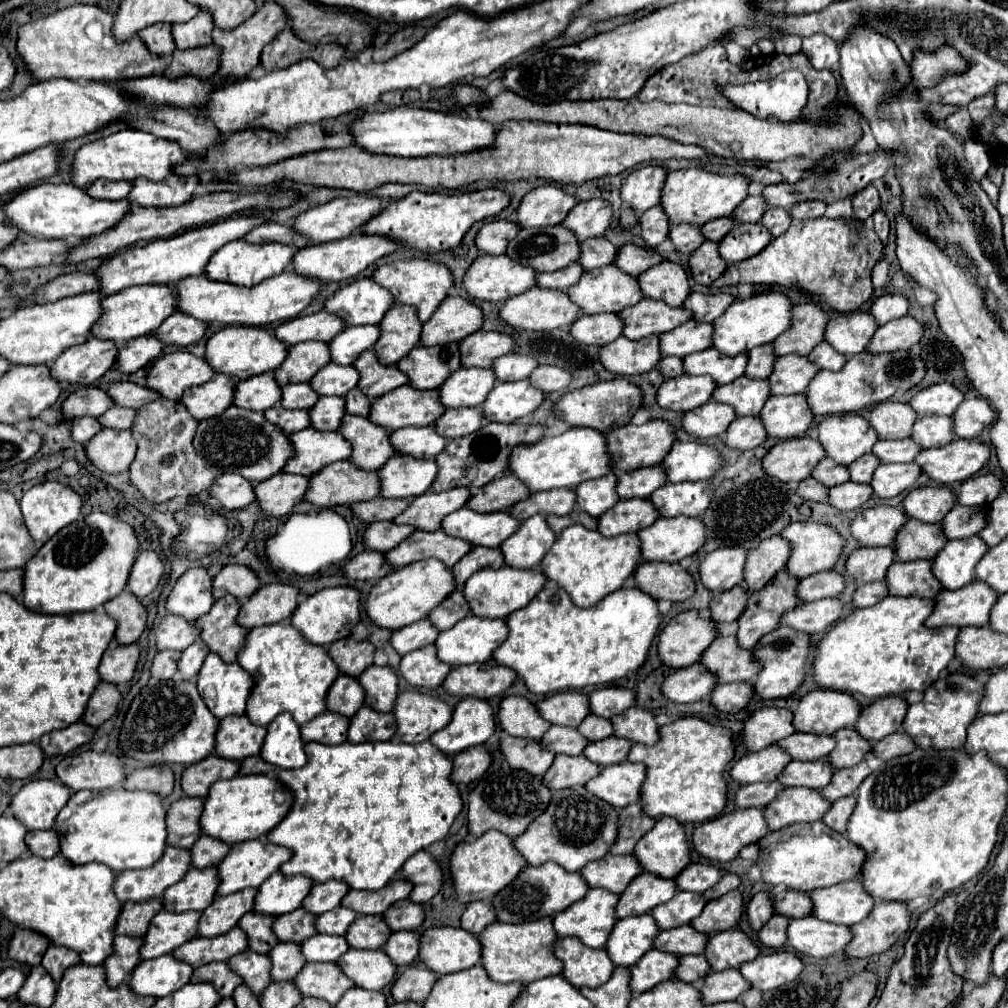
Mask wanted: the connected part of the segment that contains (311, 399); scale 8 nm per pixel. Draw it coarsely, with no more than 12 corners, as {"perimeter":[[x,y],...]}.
{"perimeter":[[309,383],[283,387],[285,409],[311,409],[319,399]]}

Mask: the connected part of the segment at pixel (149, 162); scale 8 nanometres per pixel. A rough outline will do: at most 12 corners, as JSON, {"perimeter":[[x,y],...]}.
{"perimeter":[[123,129],[85,143],[71,181],[165,179],[187,153]]}

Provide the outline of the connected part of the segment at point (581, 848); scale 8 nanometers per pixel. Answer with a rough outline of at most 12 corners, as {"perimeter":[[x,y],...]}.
{"perimeter":[[583,785],[555,791],[515,849],[577,873],[603,859],[619,811]]}

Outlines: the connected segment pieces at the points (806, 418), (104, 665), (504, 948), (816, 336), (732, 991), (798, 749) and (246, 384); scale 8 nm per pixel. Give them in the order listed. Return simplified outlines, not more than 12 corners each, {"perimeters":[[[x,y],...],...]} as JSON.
{"perimeters":[[[805,393],[773,395],[769,437],[803,437],[815,419]],[[111,645],[99,665],[109,683],[129,683],[139,647]],[[551,917],[497,921],[479,935],[499,983],[563,971]],[[817,303],[795,305],[775,355],[809,355],[831,317]],[[739,969],[711,971],[699,985],[705,1003],[733,1001],[749,989]],[[793,733],[781,739],[793,760],[827,757],[835,737]],[[273,373],[239,381],[235,405],[267,411],[281,399]]]}

